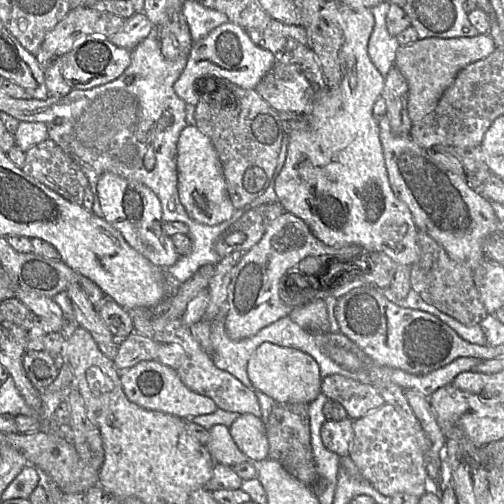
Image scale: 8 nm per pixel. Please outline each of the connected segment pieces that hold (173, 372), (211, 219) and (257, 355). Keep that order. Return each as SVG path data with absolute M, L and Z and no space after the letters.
M157 359L144 360L121 371L121 383L127 398L148 410L169 413L182 419L191 419L195 416L211 414L218 409L210 397L190 390L180 379L177 369L160 363Z
M187 125L177 142L178 194L187 214L196 222L214 226L232 217L236 210L229 197L222 165L211 140L195 125Z
M264 342L248 361L248 376L255 389L277 403L311 403L321 393L320 367L316 360L301 350Z

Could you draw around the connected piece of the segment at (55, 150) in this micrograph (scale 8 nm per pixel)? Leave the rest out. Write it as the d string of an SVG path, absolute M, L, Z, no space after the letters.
M47 139L25 152L22 171L71 203L82 205L89 181L77 163Z

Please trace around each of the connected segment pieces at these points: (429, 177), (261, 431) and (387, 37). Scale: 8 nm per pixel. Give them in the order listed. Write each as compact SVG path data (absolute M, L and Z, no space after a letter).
M387 115L379 121L390 186L409 207L418 230L427 233L455 260L467 264L473 272L483 266L483 242L497 230L496 206L470 187L457 156L435 154L416 144L410 135L395 135Z
M253 414L240 415L229 427L238 448L252 462L268 459L269 443L266 426L261 417Z
M381 2L370 8L374 16L374 26L368 41L368 55L383 76L394 66L396 51L401 47L386 27L389 5L389 2Z

